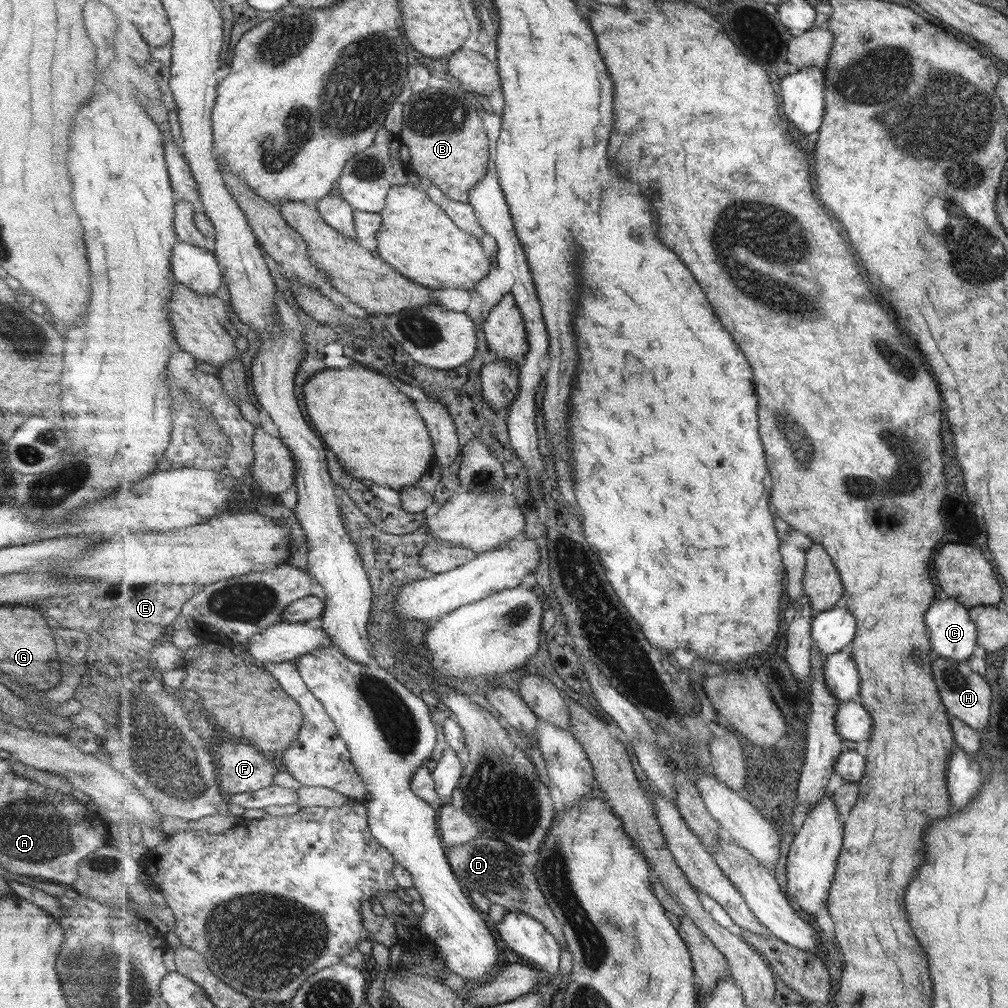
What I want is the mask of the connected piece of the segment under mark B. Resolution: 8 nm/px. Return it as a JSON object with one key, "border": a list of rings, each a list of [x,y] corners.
{"border":[[[427,88],[423,92],[419,89],[404,103],[405,116],[400,139],[408,147],[410,153],[410,170],[428,178],[432,184],[436,184],[449,198],[459,202],[468,203],[470,190],[474,189],[486,175],[491,160],[491,140],[487,138],[487,130],[483,126],[481,116],[477,110],[465,100],[465,94],[461,90],[437,90]]]}

